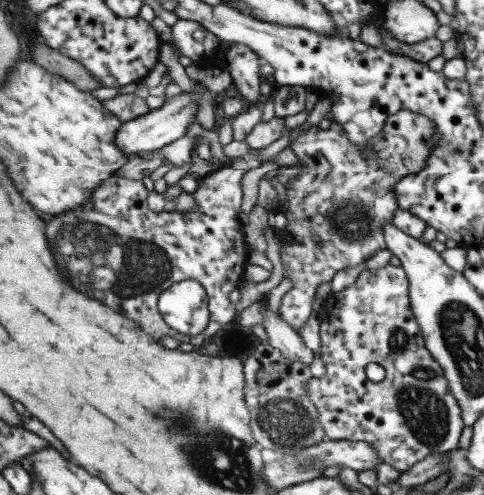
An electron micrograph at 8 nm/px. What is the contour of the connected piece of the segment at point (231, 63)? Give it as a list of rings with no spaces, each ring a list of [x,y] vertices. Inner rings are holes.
[[[229,42],[229,44],[224,56],[227,58],[228,70],[232,76],[234,86],[251,105],[256,104],[262,99],[261,90],[259,90],[259,84],[263,81],[263,78],[259,76],[259,72],[261,72],[261,56],[249,47],[247,43]]]

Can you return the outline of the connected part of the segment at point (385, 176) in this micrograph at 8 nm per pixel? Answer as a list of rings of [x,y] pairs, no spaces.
[[[401,110],[389,116],[375,139],[361,149],[357,149],[348,140],[344,129],[336,123],[331,123],[325,131],[317,125],[310,126],[307,130],[299,132],[295,141],[289,145],[297,158],[295,165],[301,167],[301,174],[297,174],[293,182],[284,185],[287,200],[281,202],[277,208],[288,221],[285,229],[277,232],[279,237],[285,237],[287,240],[280,242],[283,276],[290,278],[293,284],[282,297],[278,311],[295,330],[301,330],[305,326],[311,312],[311,302],[321,283],[329,283],[334,273],[365,262],[377,250],[386,248],[381,227],[389,223],[394,209],[397,208],[393,185],[397,179],[417,172],[425,165],[425,159],[432,148],[430,136],[433,133],[435,126],[425,116]]]

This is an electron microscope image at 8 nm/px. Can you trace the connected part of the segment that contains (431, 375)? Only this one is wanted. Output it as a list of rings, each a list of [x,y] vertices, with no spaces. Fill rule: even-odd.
[[[388,262],[380,268],[363,269],[352,284],[323,296],[318,317],[320,358],[325,374],[309,378],[305,389],[317,407],[317,419],[324,428],[326,438],[363,441],[375,449],[381,462],[402,473],[427,455],[447,452],[457,446],[457,439],[464,427],[461,409],[447,389],[443,367],[425,349],[421,329],[409,307],[407,275],[403,268]],[[369,362],[383,368],[384,378],[381,381],[372,382],[365,377],[365,365]]]

